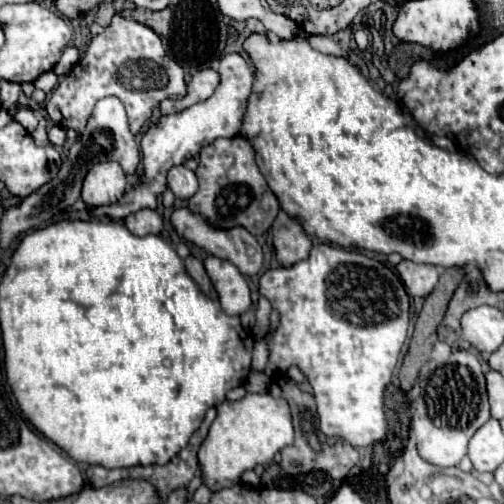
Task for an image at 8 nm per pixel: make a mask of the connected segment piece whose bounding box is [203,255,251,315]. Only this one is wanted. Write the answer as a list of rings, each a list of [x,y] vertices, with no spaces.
[[[209,255],[203,263],[207,269],[207,275],[213,281],[213,287],[219,293],[219,301],[225,313],[229,315],[245,313],[251,305],[251,297],[249,297],[247,281],[239,273],[239,269],[233,263],[225,259],[217,259],[213,255]]]

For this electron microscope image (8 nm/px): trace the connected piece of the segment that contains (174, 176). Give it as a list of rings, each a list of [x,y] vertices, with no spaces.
[[[177,165],[177,167],[169,169],[167,185],[175,193],[175,197],[179,197],[179,199],[193,197],[197,193],[197,187],[199,187],[197,175],[191,169],[187,169],[185,165]]]

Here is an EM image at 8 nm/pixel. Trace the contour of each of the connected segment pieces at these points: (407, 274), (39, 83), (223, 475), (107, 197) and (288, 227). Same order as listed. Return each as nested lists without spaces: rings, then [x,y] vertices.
[[[405,259],[397,265],[397,271],[411,297],[427,297],[439,279],[435,265],[421,265]]]
[[[45,71],[45,75],[41,75],[37,81],[35,81],[35,87],[37,89],[43,89],[45,93],[49,93],[49,91],[53,91],[53,87],[57,85],[57,75],[55,75],[55,71]]]
[[[247,393],[241,401],[223,401],[217,407],[217,417],[211,423],[209,435],[199,449],[199,465],[203,483],[211,491],[233,487],[239,483],[243,471],[255,465],[269,463],[277,451],[293,443],[291,413],[285,399],[275,399],[269,393]]]
[[[103,161],[91,167],[83,181],[83,201],[87,207],[117,203],[127,187],[127,175],[115,161]]]
[[[283,209],[279,211],[275,223],[271,225],[271,235],[275,255],[283,267],[289,267],[309,257],[309,251],[313,247],[309,235],[303,231],[301,223],[291,219]]]

